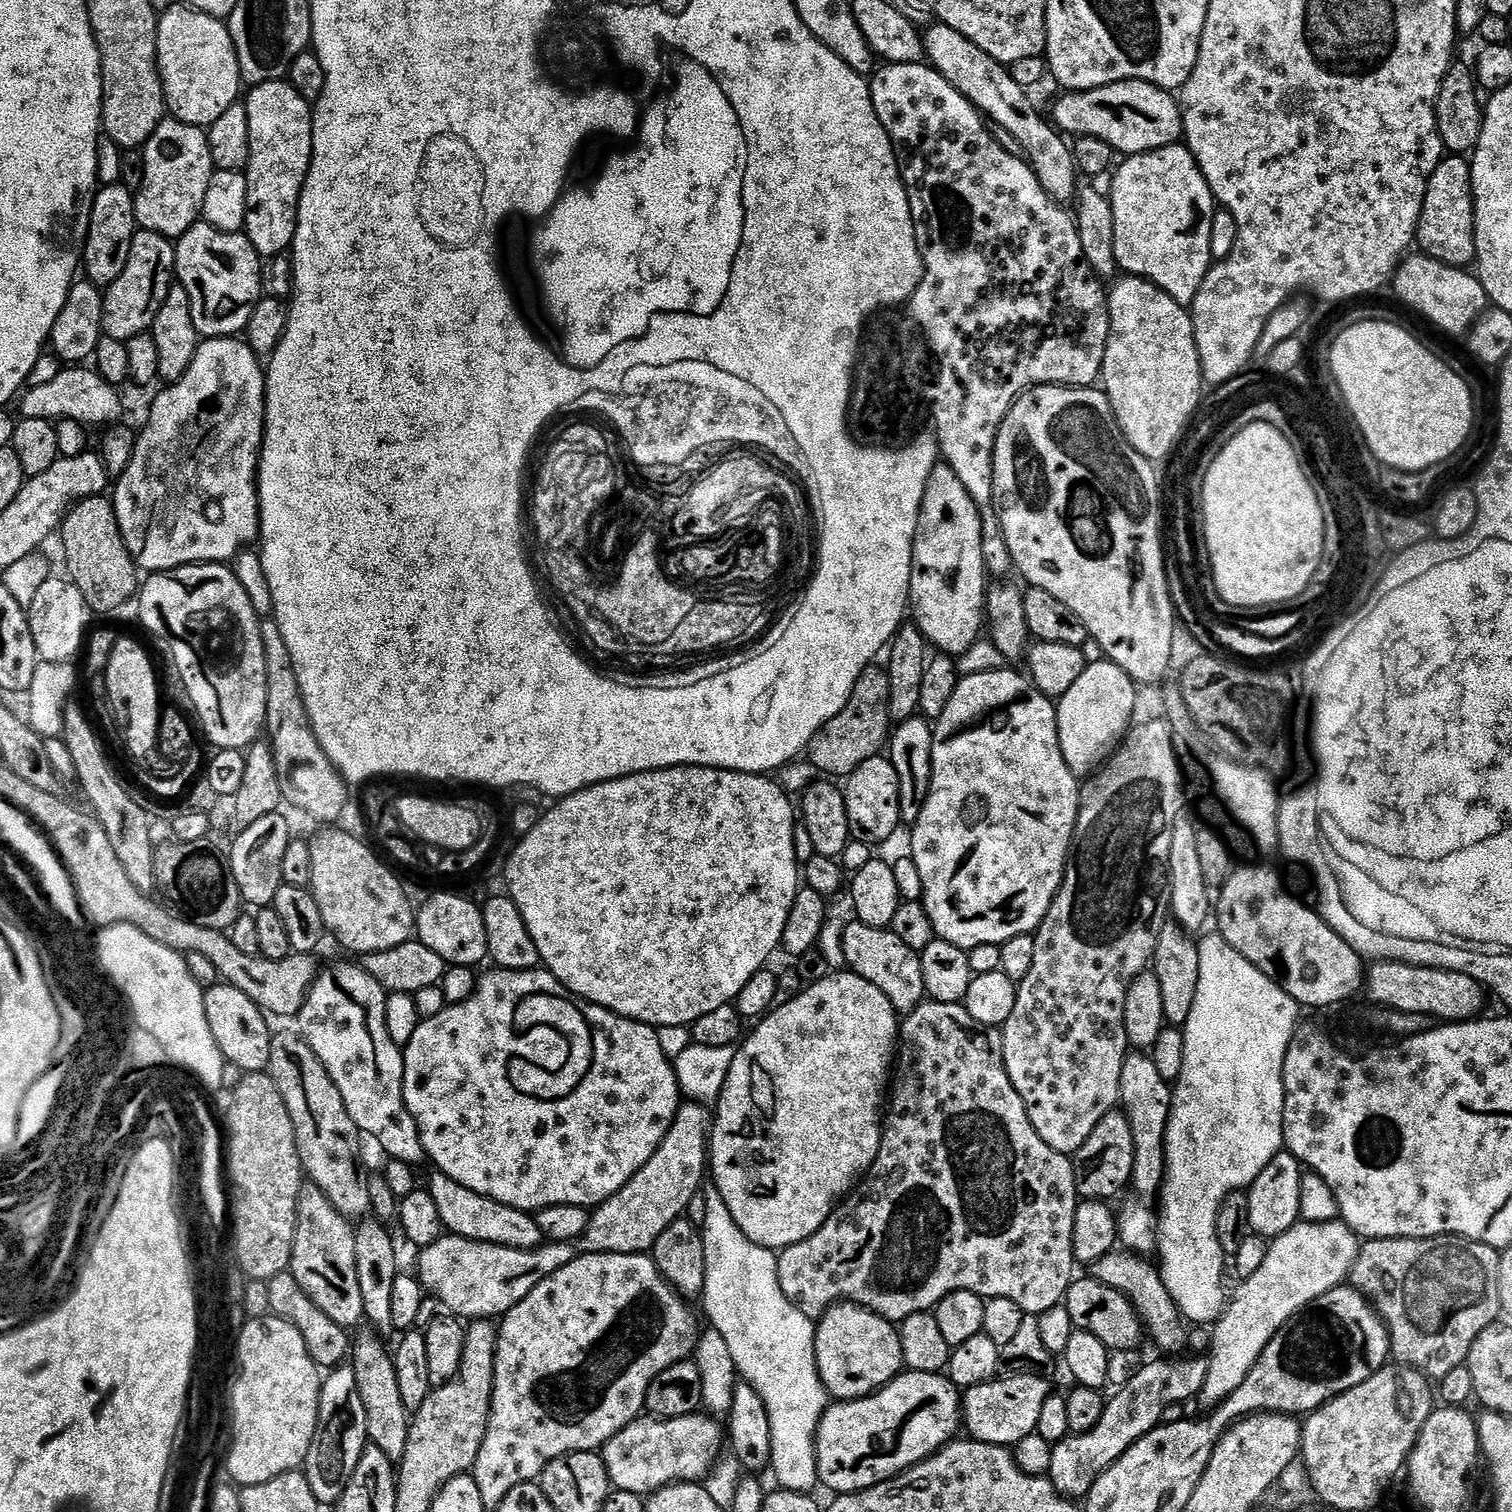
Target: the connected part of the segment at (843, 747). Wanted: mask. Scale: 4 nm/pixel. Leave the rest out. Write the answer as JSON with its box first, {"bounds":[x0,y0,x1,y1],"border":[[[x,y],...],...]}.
{"bounds":[807,666,891,778],"border":[[[877,666],[868,667],[865,672],[860,675],[858,682],[854,686],[852,696],[848,700],[842,711],[835,716],[830,725],[830,731],[836,736],[827,736],[827,731],[821,730],[816,733],[812,739],[812,743],[808,745],[807,755],[812,755],[812,764],[820,772],[825,772],[825,777],[836,778],[832,776],[844,776],[843,778],[851,777],[852,773],[856,772],[867,759],[873,759],[875,756],[881,755],[885,751],[886,741],[890,736],[889,708],[891,706],[891,690],[889,688],[889,673],[883,667]]]}

